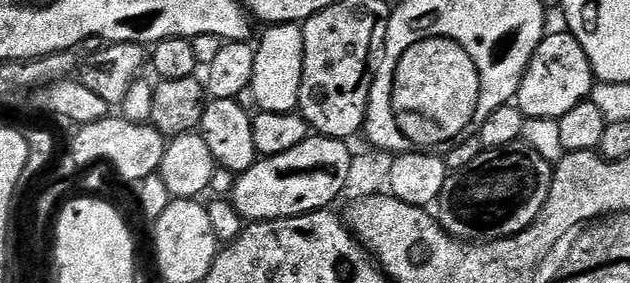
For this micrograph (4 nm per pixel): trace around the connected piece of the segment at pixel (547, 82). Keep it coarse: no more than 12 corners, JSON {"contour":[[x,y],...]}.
{"contour":[[548,32],[514,102],[559,120],[591,95],[592,65],[567,32]]}

